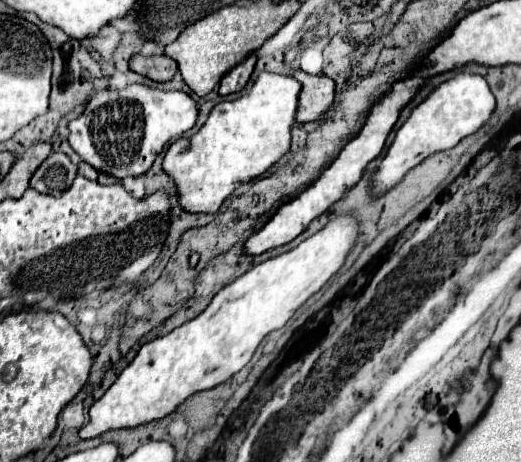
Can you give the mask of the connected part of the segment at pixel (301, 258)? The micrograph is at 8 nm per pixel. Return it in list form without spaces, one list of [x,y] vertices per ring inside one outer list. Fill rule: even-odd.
[[[354,212],[338,214],[296,248],[252,266],[246,274],[224,286],[202,314],[174,328],[170,334],[144,344],[106,394],[92,404],[90,422],[80,428],[80,438],[94,438],[108,430],[160,420],[194,392],[214,388],[242,370],[264,336],[282,328],[344,266],[346,256],[358,240],[358,226],[360,220]]]

